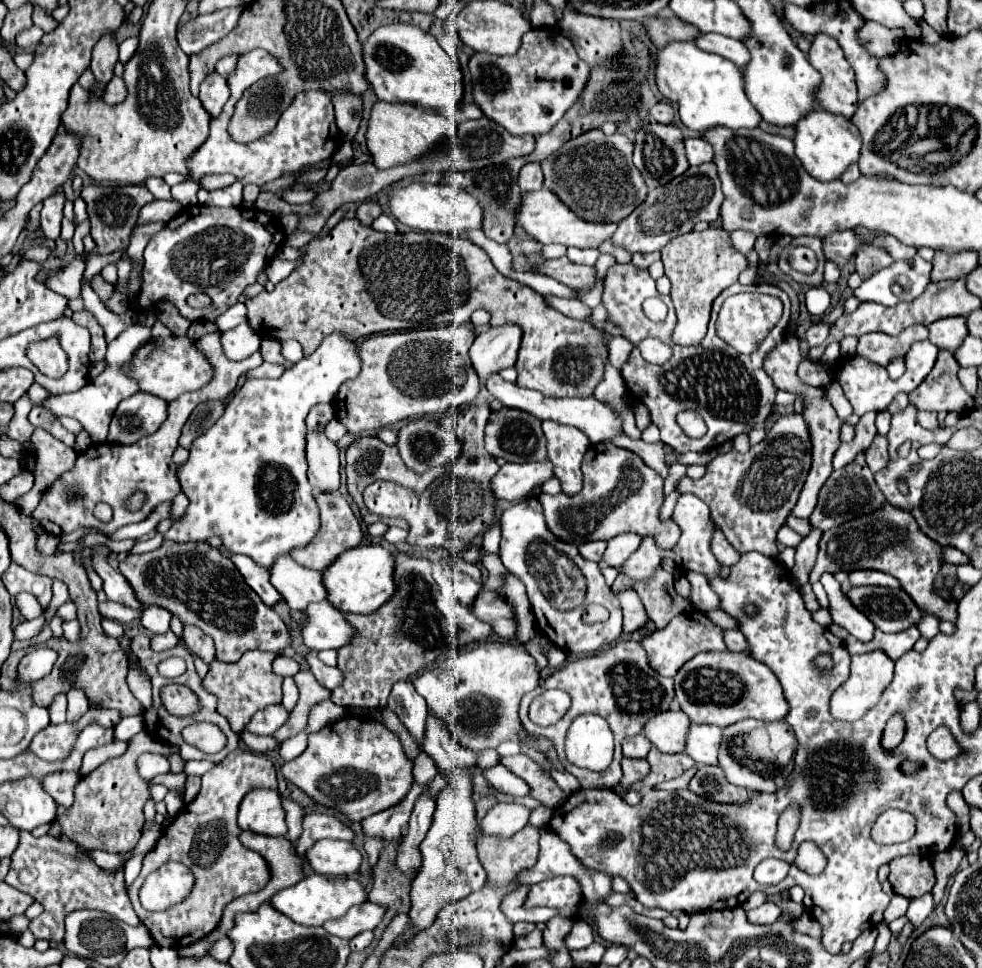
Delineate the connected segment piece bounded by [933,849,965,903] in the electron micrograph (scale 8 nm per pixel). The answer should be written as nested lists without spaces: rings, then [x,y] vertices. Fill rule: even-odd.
[[[949,849],[949,851],[943,851],[943,853],[937,853],[935,855],[935,875],[937,875],[937,883],[933,887],[933,895],[935,895],[935,903],[939,903],[943,899],[943,893],[945,893],[945,887],[947,887],[947,879],[949,875],[955,873],[961,857],[965,853],[959,851],[959,849]]]

